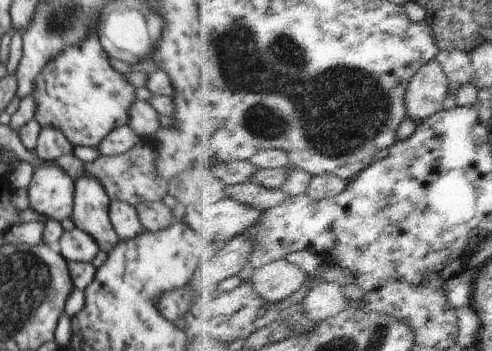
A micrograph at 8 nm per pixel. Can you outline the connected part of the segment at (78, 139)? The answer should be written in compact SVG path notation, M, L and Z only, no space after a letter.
M96 28L86 35L84 41L66 47L58 57L48 61L36 77L32 93L36 103L35 120L42 127L54 127L61 131L74 149L82 146L97 147L113 129L127 124L130 106L137 100L136 87L110 65L109 56L98 39Z

